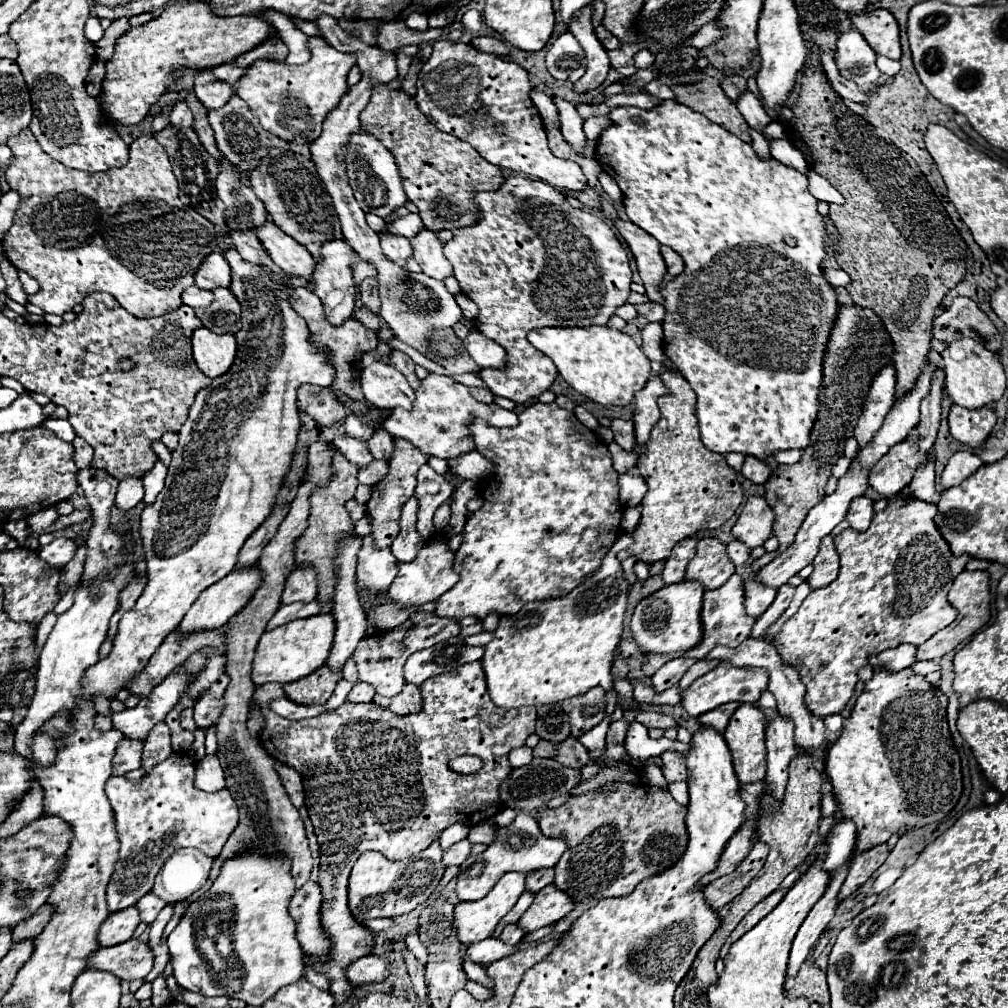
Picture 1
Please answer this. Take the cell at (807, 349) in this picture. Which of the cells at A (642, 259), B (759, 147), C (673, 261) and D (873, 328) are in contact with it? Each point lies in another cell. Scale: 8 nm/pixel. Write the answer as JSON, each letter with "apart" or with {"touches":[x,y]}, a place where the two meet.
{"A":{"touches":[645,231]},"B":{"touches":[757,155]},"C":{"touches":[679,255]},"D":{"touches":[821,377]}}

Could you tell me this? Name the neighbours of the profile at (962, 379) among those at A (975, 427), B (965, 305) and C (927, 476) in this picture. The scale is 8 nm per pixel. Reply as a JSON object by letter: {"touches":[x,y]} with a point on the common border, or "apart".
{"A":{"touches":[971,408]},"B":{"touches":[973,339]},"C":"apart"}

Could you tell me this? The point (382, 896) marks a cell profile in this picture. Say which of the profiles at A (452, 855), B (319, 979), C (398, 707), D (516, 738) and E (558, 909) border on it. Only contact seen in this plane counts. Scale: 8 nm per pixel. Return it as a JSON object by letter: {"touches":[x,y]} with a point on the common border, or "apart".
{"A":{"touches":[441,859]},"B":"apart","C":"apart","D":{"touches":[385,857]},"E":"apart"}

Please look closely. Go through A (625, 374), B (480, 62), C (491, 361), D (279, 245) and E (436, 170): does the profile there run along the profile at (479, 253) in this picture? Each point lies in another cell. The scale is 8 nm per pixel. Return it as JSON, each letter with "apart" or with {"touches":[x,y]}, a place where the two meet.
{"A":{"touches":[555,326]},"B":{"touches":[542,180]},"C":{"touches":[495,343]},"D":"apart","E":{"touches":[478,207]}}

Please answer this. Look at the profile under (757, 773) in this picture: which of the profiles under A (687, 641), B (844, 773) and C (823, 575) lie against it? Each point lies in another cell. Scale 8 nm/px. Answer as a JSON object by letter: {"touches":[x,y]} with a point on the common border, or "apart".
{"A":"apart","B":"apart","C":"apart"}

